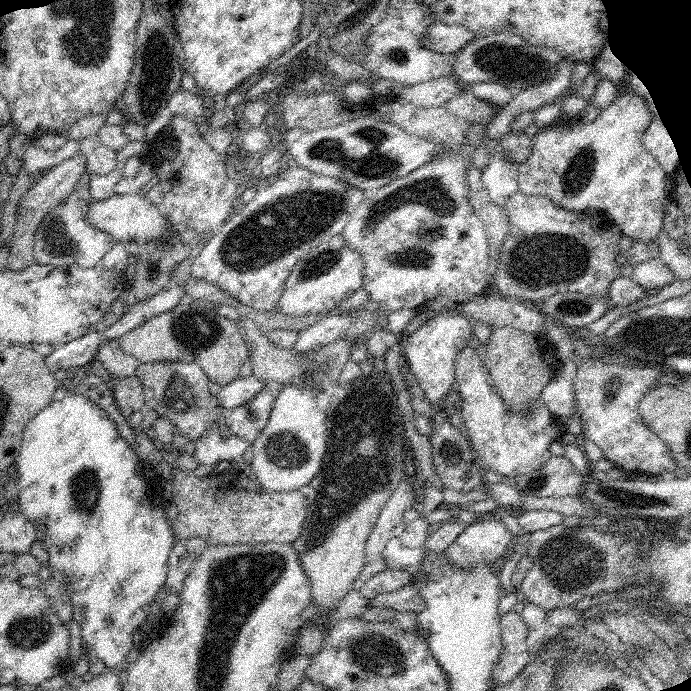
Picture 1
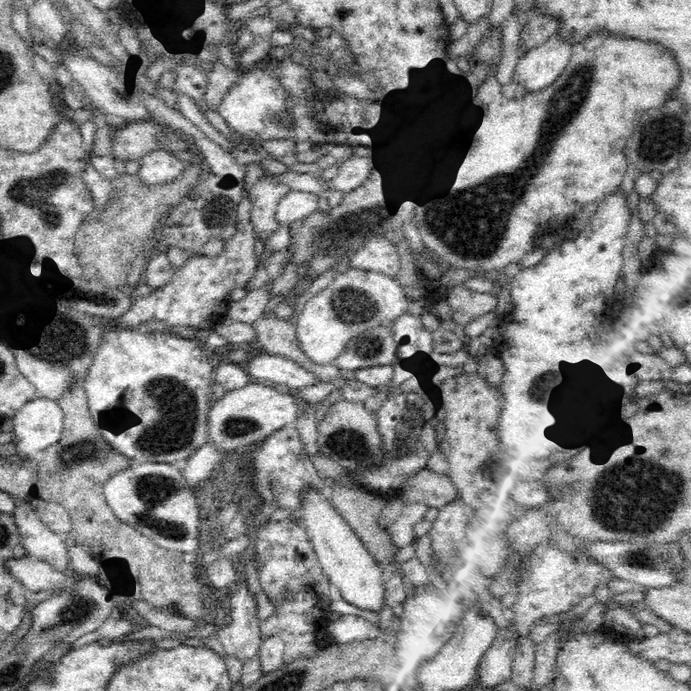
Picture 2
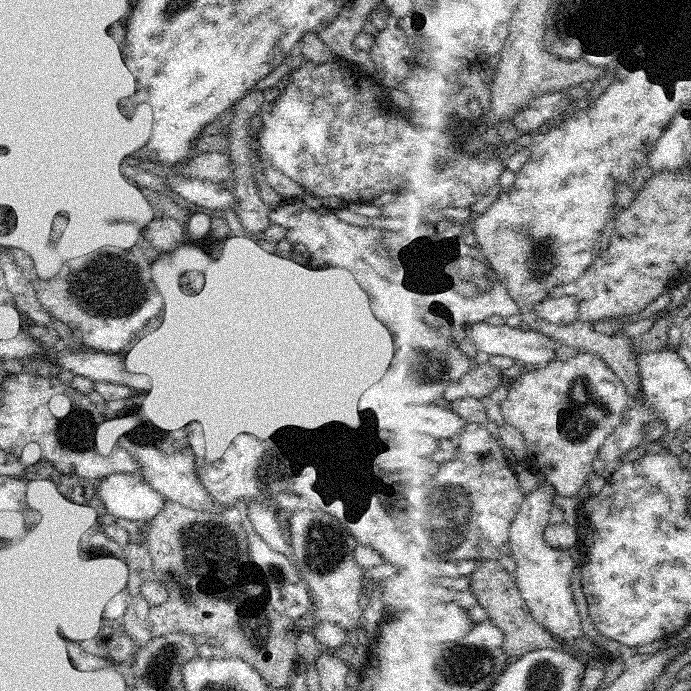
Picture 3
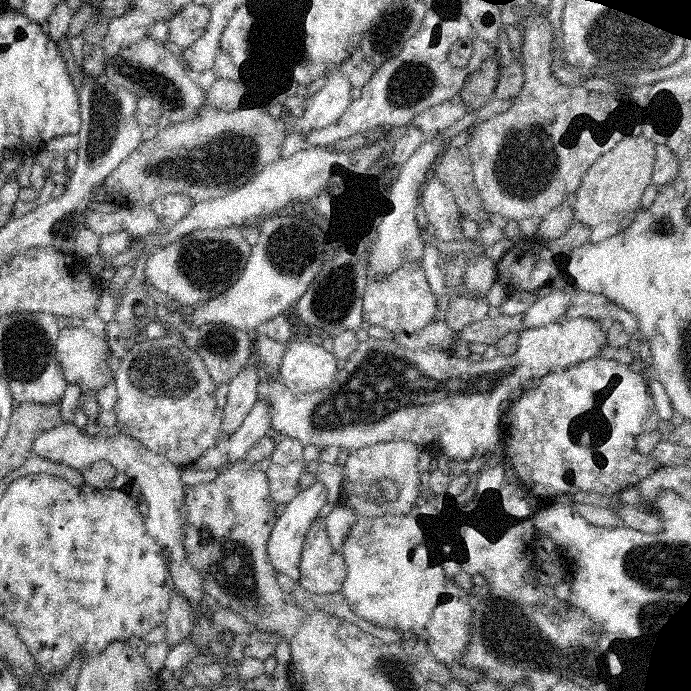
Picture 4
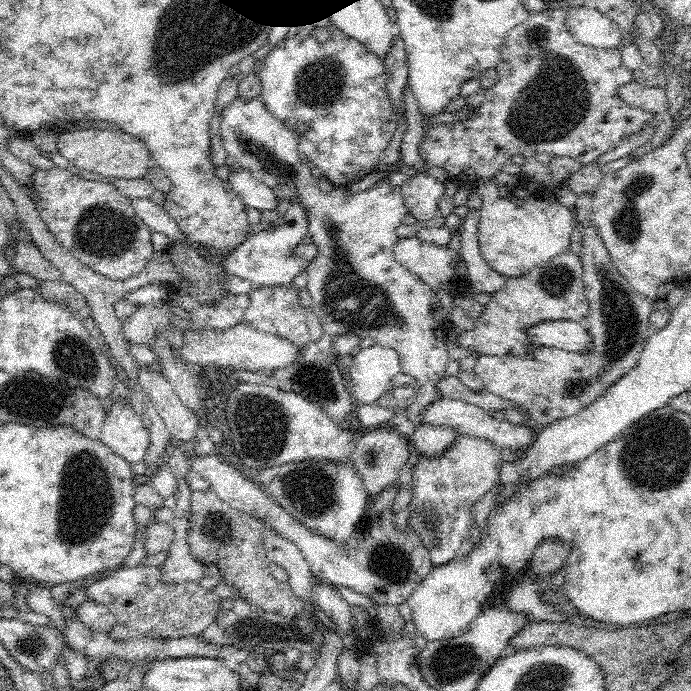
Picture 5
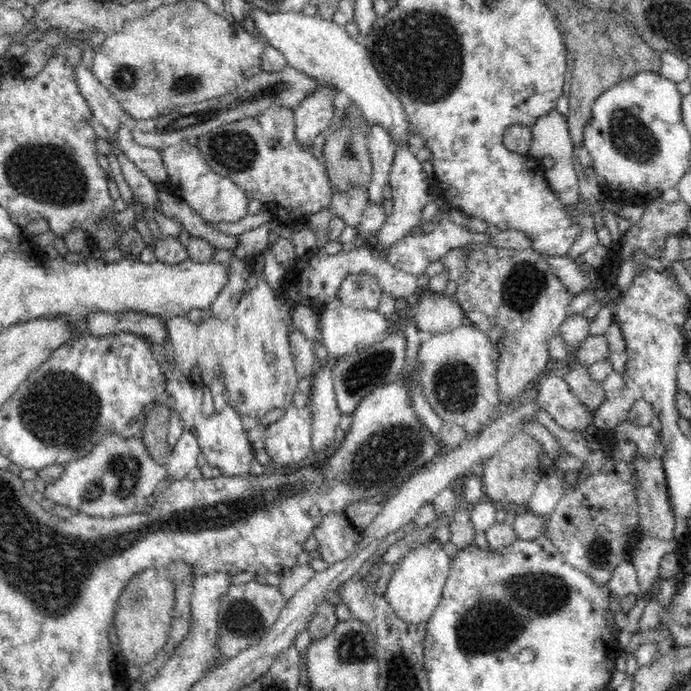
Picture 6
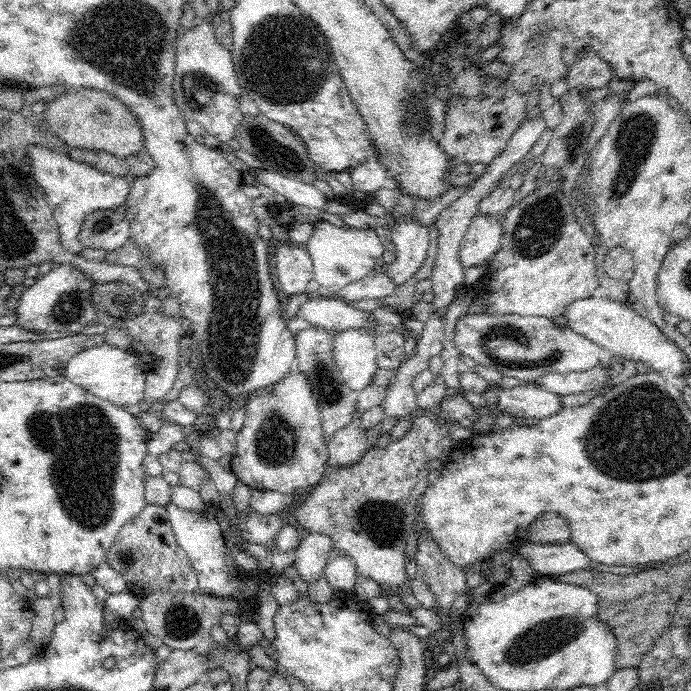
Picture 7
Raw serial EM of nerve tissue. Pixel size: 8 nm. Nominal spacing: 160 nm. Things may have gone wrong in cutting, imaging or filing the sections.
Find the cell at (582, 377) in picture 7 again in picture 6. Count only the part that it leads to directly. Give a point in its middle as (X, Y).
(382, 147)

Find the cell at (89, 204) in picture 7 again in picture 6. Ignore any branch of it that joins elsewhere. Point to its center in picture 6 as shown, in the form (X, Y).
(199, 654)

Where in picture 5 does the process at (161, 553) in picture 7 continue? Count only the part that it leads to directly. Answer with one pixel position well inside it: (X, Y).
(182, 610)

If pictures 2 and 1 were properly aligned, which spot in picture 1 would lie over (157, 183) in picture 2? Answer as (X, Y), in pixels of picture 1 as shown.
(515, 447)

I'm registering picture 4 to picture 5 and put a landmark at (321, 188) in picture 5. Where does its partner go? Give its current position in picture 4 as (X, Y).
(504, 394)

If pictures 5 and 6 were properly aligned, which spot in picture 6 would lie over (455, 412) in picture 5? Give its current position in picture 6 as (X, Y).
(392, 244)

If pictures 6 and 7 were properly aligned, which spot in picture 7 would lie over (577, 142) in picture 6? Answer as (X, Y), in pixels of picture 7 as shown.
(530, 588)

